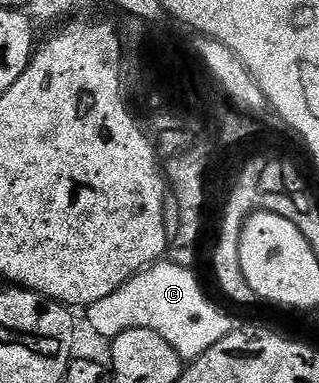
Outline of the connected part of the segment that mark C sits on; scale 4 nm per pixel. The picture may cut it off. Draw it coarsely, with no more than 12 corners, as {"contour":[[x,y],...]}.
{"contour":[[149,265],[87,306],[105,339],[154,331],[200,357],[234,322],[193,270]]}

